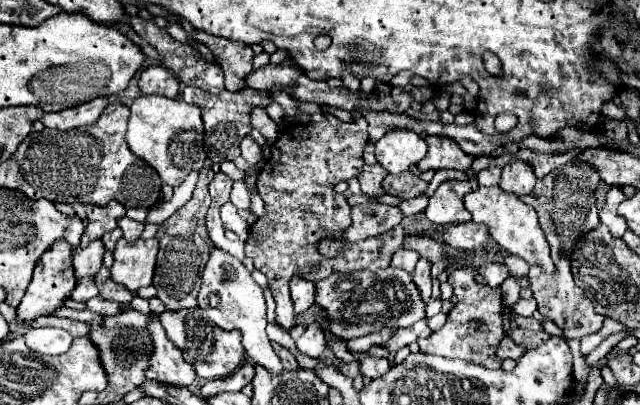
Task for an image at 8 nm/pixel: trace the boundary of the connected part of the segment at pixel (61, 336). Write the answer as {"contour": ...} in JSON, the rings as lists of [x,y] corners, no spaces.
{"contour":[[[34,328],[24,338],[26,338],[28,348],[32,348],[34,352],[44,354],[44,356],[64,354],[64,352],[68,352],[68,348],[72,344],[70,332],[66,332],[62,328]]]}

